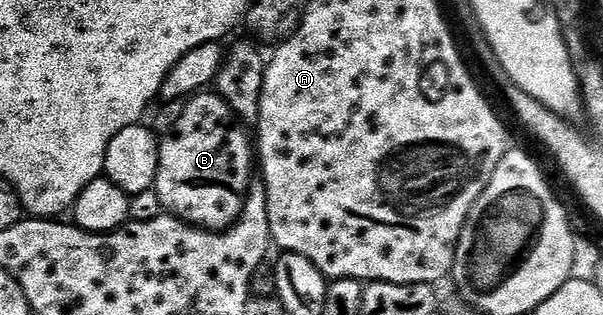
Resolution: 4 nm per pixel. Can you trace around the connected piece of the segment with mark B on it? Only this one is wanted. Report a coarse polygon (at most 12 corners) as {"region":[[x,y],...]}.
{"region":[[198,93],[160,140],[162,212],[224,229],[245,208],[255,143]]}

